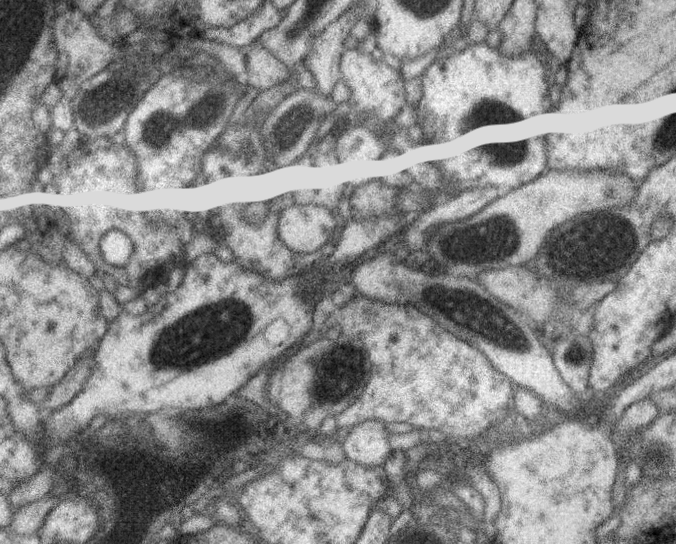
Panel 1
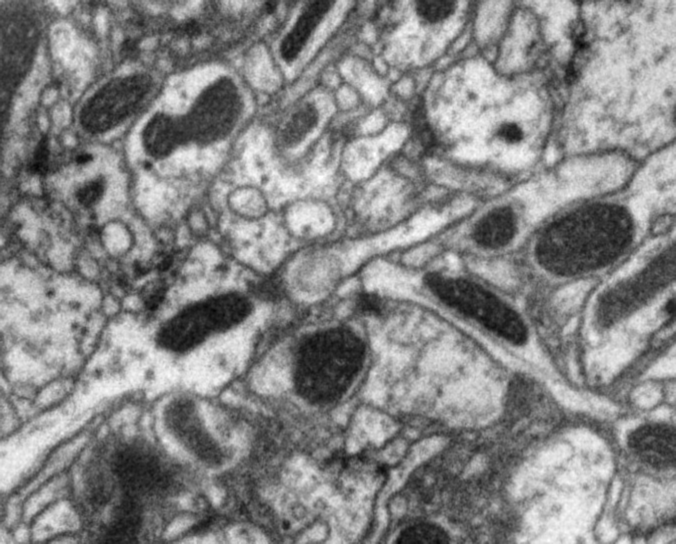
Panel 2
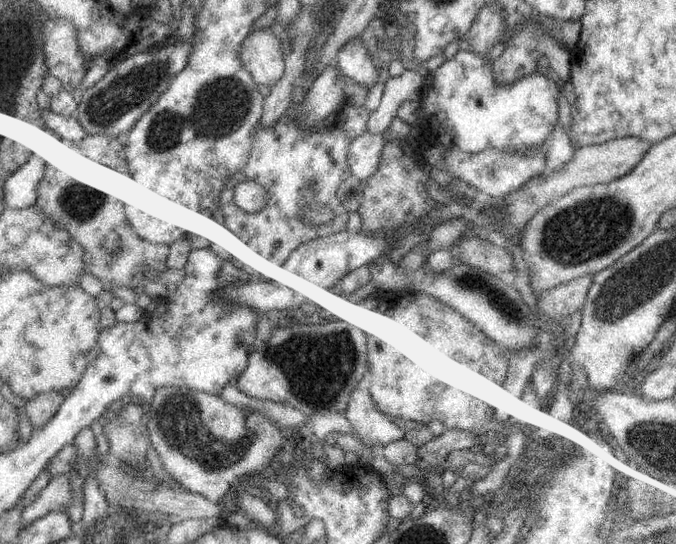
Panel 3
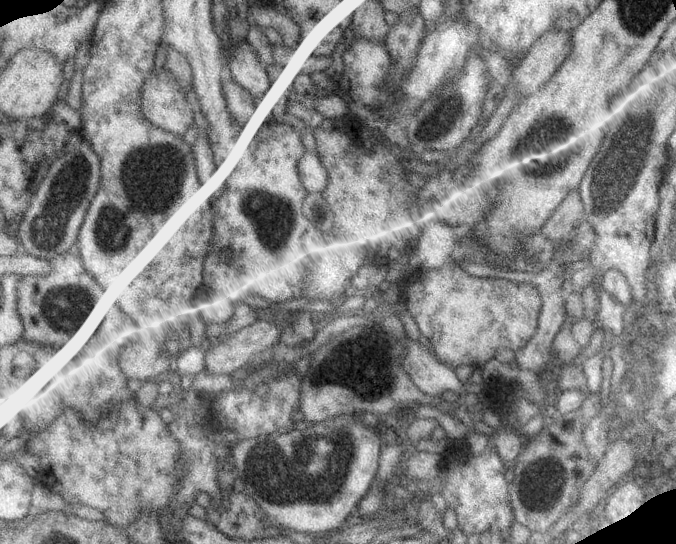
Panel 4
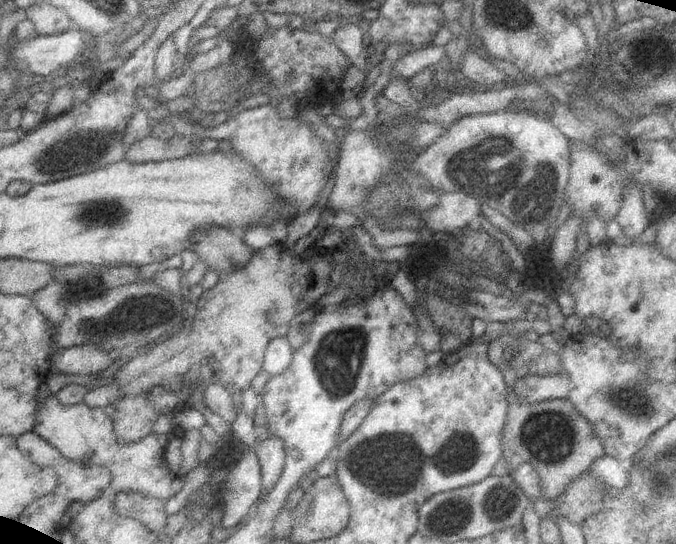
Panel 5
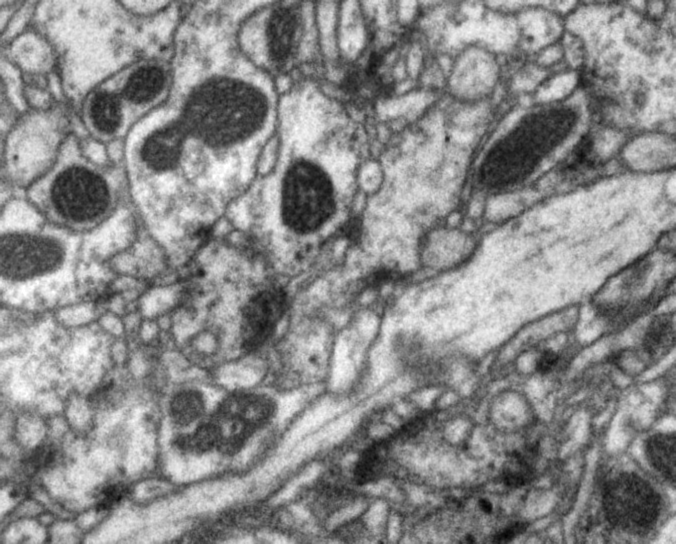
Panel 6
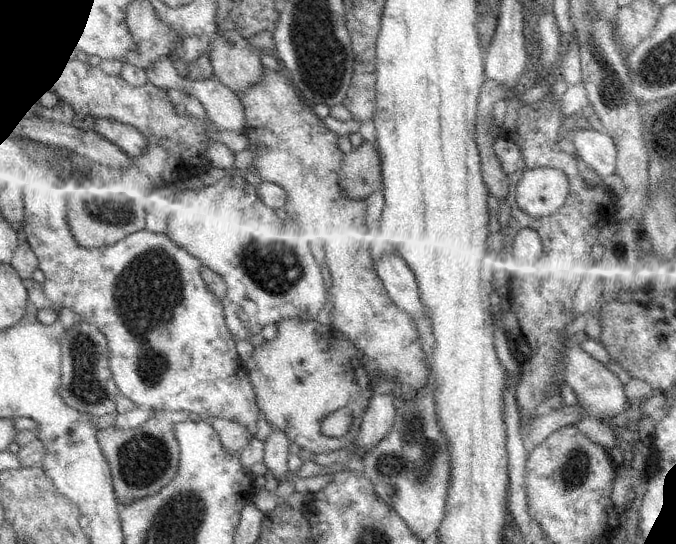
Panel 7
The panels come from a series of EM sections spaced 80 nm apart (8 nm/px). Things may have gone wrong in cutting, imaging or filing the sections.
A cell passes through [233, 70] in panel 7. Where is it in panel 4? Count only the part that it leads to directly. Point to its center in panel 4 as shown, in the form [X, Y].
[368, 22]

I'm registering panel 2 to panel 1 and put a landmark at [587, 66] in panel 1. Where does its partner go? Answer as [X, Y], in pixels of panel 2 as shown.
[588, 74]

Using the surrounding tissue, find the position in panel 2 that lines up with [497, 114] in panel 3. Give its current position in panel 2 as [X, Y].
[494, 120]

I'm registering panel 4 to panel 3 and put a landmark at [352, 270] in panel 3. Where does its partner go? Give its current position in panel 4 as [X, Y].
[359, 273]

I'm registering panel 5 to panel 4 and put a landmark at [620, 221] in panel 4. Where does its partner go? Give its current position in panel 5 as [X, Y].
[113, 110]

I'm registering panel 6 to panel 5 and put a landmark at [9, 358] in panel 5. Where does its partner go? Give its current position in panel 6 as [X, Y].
[615, 74]

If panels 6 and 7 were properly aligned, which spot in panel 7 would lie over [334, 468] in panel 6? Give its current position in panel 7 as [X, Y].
[510, 374]

